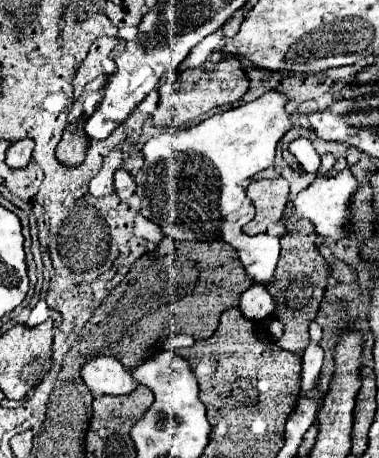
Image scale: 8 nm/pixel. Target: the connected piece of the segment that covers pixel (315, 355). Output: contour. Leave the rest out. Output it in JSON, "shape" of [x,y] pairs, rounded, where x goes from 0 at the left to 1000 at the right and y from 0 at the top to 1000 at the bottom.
{"shape":[[[807,760],[797,777],[797,808],[792,808],[792,856],[786,869],[802,869],[839,834],[844,803],[855,786],[855,764],[850,760]]]}

